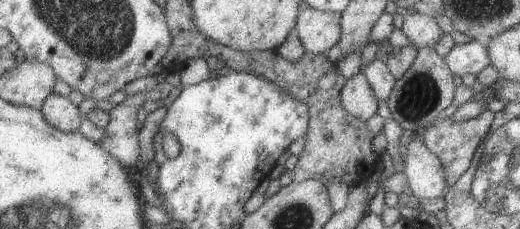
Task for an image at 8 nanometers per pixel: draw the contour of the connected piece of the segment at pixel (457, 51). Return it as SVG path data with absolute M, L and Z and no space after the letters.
M481 39L467 44L456 44L448 51L444 61L453 75L458 75L458 77L463 77L468 73L477 75L485 66L490 65L485 40Z

